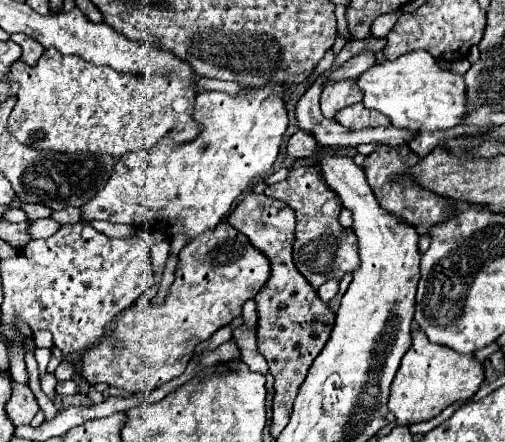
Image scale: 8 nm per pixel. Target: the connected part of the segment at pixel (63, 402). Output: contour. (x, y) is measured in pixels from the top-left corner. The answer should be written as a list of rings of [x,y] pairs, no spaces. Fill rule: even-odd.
[[[77,394],[73,396],[66,396],[66,395],[56,395],[52,399],[56,409],[58,412],[68,408],[69,406],[76,406],[76,405],[86,405],[90,406],[93,404],[92,400],[89,397],[85,397],[84,395]]]

